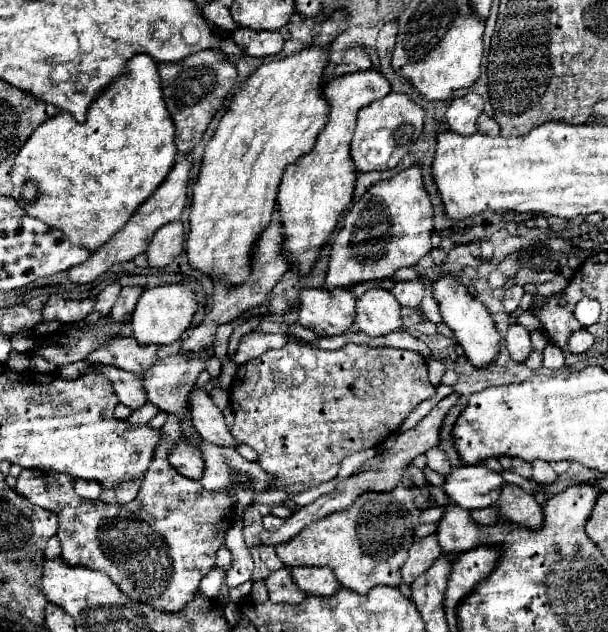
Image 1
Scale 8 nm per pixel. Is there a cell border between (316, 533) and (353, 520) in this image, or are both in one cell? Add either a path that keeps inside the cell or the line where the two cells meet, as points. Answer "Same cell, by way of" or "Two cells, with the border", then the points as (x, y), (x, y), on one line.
Same cell, by way of (346, 535)

